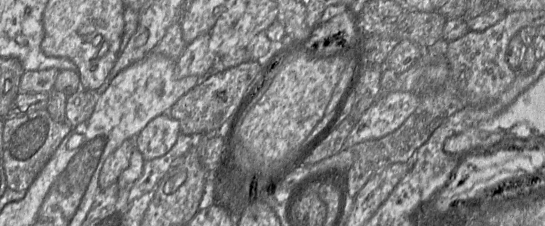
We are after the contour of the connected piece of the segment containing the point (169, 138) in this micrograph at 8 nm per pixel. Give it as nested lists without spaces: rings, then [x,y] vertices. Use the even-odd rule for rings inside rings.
[[[162,114],[152,119],[134,138],[134,149],[136,148],[142,154],[145,161],[150,161],[168,153],[180,134],[179,122],[168,114]]]

